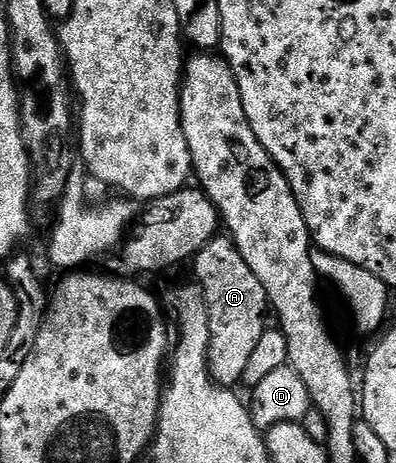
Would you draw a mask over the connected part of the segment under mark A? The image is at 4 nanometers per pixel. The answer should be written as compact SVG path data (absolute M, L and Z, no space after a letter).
M219 235L214 237L209 243L192 258L194 265L193 280L197 282L202 290L202 299L206 303L206 314L208 315L208 351L206 352L206 366L210 372L210 378L217 385L234 387L241 382L242 376L254 348L258 345L260 335L268 327L266 321L266 309L268 313L268 302L264 283L252 275L252 267L244 263L244 255L234 246L233 240L229 236Z

